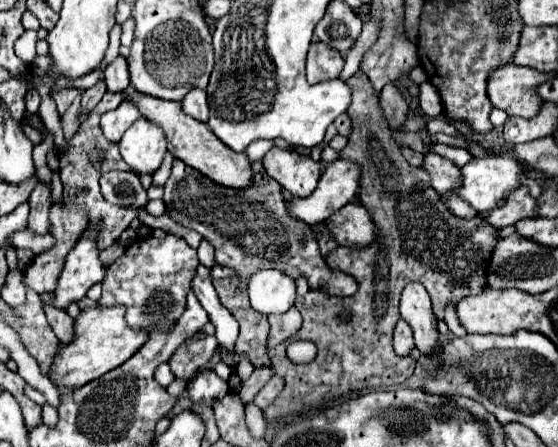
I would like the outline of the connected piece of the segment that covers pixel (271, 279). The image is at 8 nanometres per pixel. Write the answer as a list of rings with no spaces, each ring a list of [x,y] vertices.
[[[277,269],[259,271],[249,279],[249,301],[259,313],[285,313],[293,307],[295,297],[295,281]]]

